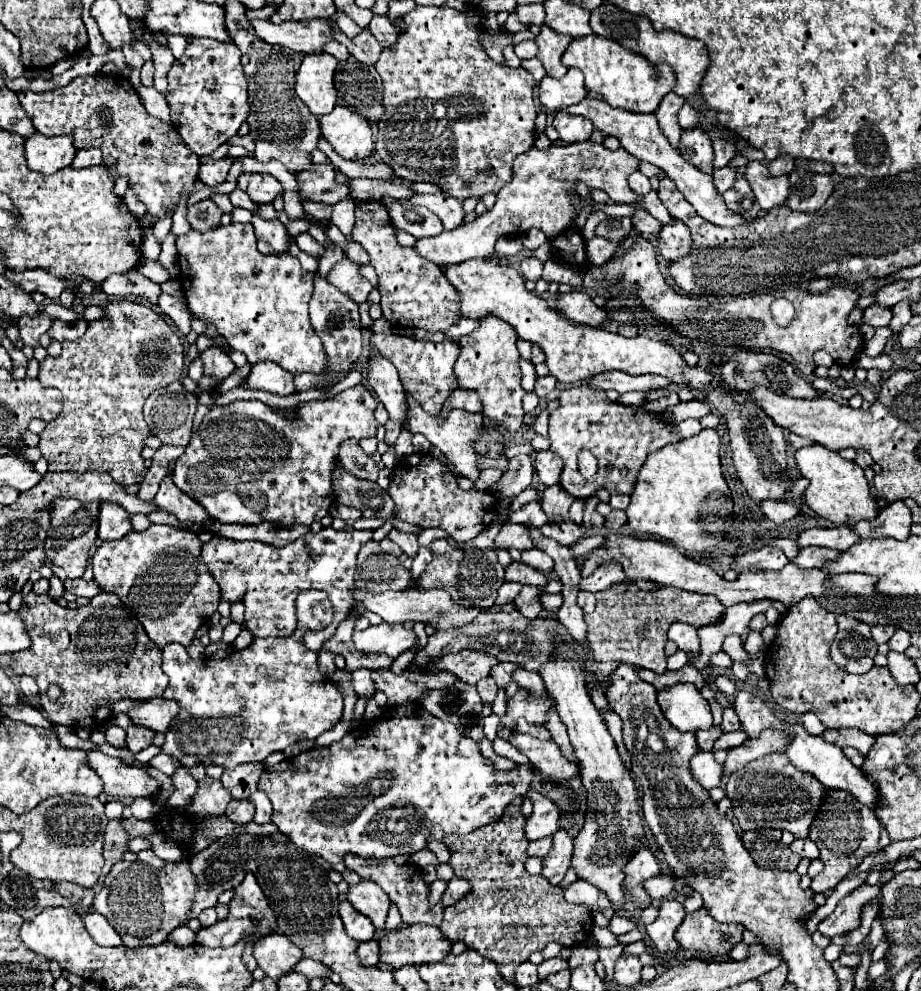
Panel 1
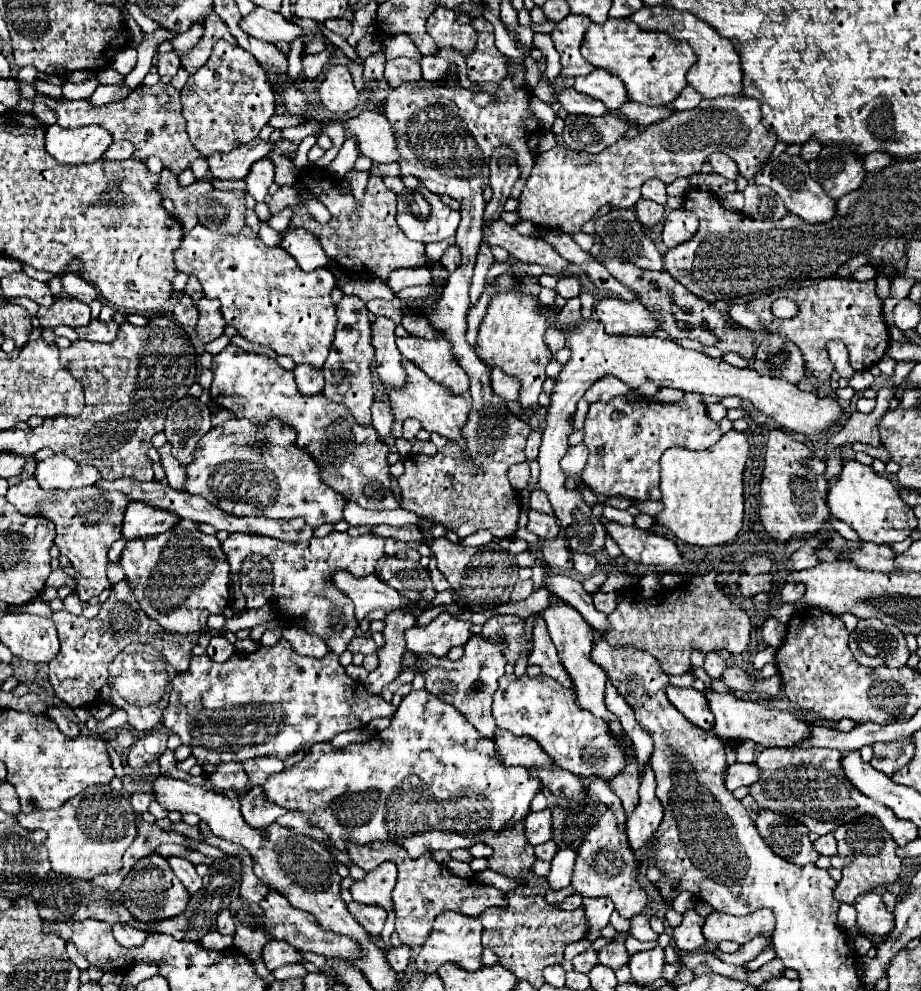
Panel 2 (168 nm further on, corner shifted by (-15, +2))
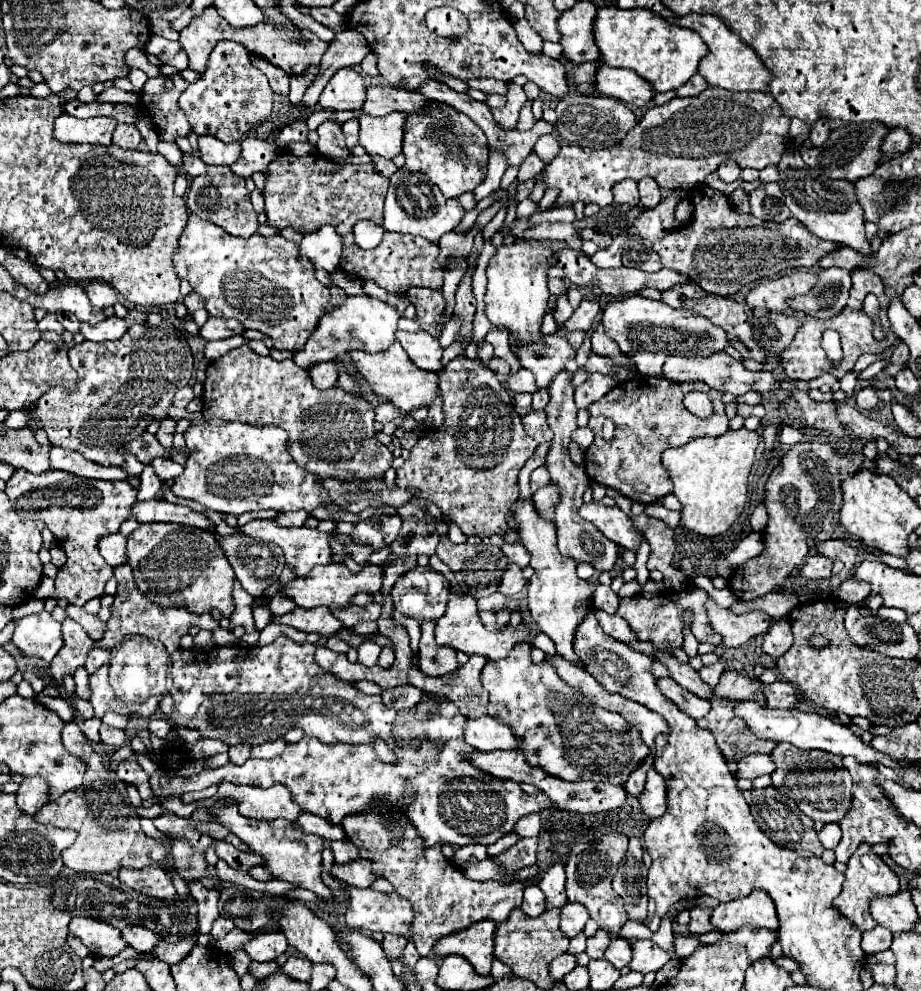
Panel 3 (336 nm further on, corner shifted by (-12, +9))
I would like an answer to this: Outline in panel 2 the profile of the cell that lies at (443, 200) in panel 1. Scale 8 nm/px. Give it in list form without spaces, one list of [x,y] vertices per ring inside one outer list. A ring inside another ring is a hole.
[[[503,220],[491,222],[487,228],[483,228],[483,234],[491,246],[505,248],[515,260],[549,266],[549,268],[555,268],[559,276],[567,276],[565,258],[561,258],[559,252],[545,240],[523,236],[513,226],[505,224]]]

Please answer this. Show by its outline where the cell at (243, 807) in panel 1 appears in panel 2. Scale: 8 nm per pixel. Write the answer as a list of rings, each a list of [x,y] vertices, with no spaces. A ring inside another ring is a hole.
[[[255,786],[251,792],[241,796],[241,814],[245,822],[253,828],[265,828],[273,824],[279,816],[283,816],[283,812],[287,812],[287,808],[267,800],[267,796],[263,796],[261,786]]]

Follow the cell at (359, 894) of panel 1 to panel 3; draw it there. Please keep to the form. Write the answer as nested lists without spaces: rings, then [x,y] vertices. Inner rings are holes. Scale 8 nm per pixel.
[[[356,859],[348,865],[342,865],[342,867],[332,867],[332,875],[346,881],[348,885],[352,887],[358,887],[358,889],[366,889],[370,887],[374,881],[376,881],[376,873],[372,871],[372,861],[368,859]]]

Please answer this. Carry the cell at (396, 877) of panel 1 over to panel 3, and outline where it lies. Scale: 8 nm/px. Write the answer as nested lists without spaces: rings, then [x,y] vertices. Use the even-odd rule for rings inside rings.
[[[364,813],[360,817],[346,817],[342,821],[342,827],[346,831],[346,839],[360,849],[360,857],[376,861],[376,873],[386,877],[394,885],[396,893],[400,893],[404,899],[412,903],[414,921],[410,923],[410,939],[422,957],[428,957],[432,953],[434,941],[442,935],[448,935],[450,931],[454,933],[456,929],[466,929],[468,925],[482,919],[504,921],[508,913],[522,903],[524,885],[520,881],[512,881],[508,885],[500,881],[470,881],[460,869],[446,861],[441,844],[431,847],[420,845],[420,837],[416,837],[412,825],[408,825],[408,821],[400,821],[400,817],[384,817],[384,813]]]

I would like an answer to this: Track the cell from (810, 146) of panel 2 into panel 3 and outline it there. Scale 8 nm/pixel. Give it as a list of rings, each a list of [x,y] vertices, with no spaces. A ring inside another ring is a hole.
[[[816,121],[816,125],[812,125],[812,131],[810,131],[812,145],[820,147],[828,139],[828,133],[830,133],[830,129],[828,129],[826,121]]]

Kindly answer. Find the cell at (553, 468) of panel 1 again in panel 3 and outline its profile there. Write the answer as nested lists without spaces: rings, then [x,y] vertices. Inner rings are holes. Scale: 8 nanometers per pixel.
[[[578,427],[578,429],[572,433],[572,441],[576,441],[582,451],[586,451],[586,449],[592,445],[592,441],[594,441],[594,433],[592,433],[588,427],[582,427],[582,429]]]

